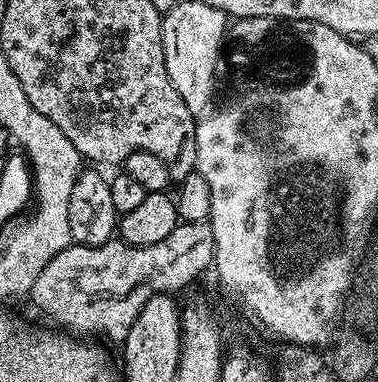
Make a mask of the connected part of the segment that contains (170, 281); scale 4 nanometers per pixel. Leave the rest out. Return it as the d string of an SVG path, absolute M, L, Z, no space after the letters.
M205 221L203 223L177 223L174 229L170 229L163 241L157 241L155 245L146 245L145 247L131 247L128 243L121 241L119 238L113 237L107 243L91 247L90 245L82 245L81 243L72 243L71 246L62 249L57 256L52 257L47 263L42 273L38 275L38 279L34 281L34 285L29 289L26 299L32 302L32 307L45 319L45 324L51 325L53 328L59 329L64 333L71 333L76 337L96 337L92 335L105 335L108 339L116 339L122 341L128 336L130 325L134 325L134 321L138 317L138 313L142 313L142 309L146 305L146 301L150 301L150 297L155 295L166 295L169 293L177 293L183 287L188 287L204 270L213 266L216 258L216 250L214 249L214 237L212 236L212 224Z

